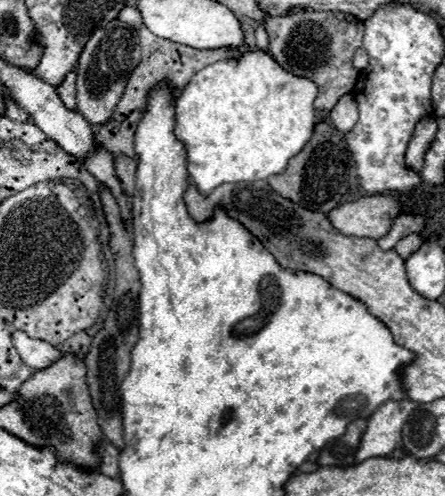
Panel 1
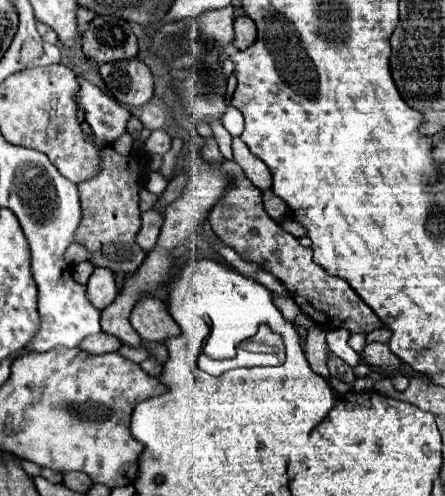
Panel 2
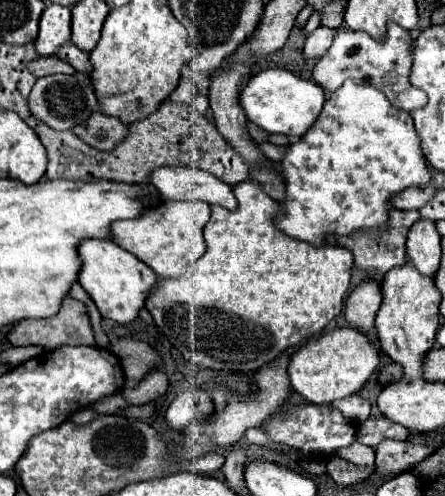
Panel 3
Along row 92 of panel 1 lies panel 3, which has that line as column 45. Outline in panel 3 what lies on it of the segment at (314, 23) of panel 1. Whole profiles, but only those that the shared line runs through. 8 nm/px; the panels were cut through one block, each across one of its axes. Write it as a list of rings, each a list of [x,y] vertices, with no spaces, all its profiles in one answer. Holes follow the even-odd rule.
[[[64,298],[62,302],[62,308],[56,316],[52,318],[42,318],[42,320],[22,320],[18,322],[12,332],[8,334],[8,340],[14,344],[14,346],[42,346],[46,350],[56,350],[64,344],[70,344],[70,346],[76,346],[76,344],[90,344],[90,346],[96,346],[96,340],[94,340],[94,330],[90,326],[90,318],[88,318],[88,312],[86,312],[86,306],[74,298]]]

